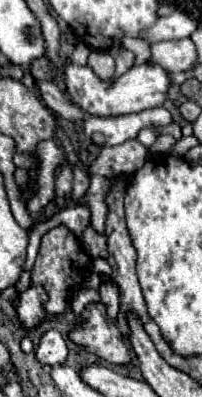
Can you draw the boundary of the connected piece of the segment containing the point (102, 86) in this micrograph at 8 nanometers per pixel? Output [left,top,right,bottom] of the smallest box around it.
[67,62,171,116]

